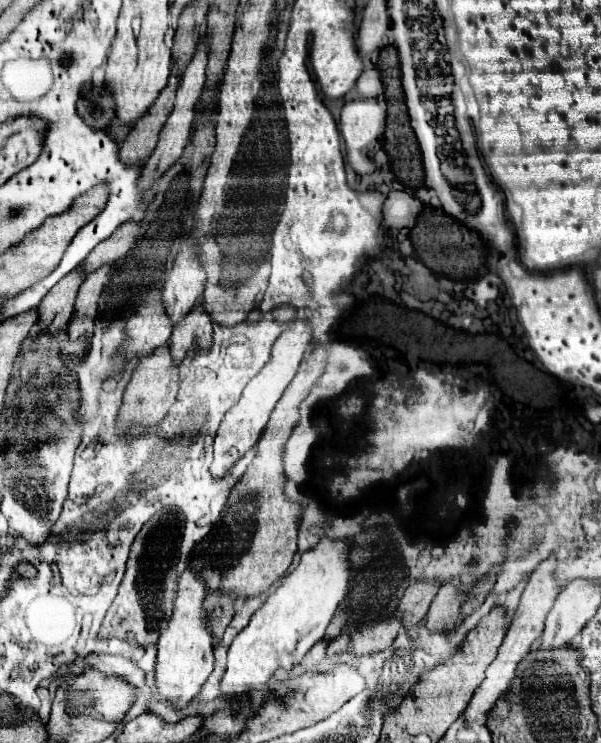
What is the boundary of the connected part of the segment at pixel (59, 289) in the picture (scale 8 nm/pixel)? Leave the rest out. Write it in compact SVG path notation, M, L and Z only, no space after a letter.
M76 268L66 278L62 278L38 304L38 332L56 332L62 326L68 324L72 312L74 312L74 298L82 284L84 276L82 270Z

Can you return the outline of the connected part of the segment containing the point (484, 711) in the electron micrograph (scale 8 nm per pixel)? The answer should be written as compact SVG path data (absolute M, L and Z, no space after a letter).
M548 558L530 574L530 580L528 580L528 584L524 588L522 598L520 598L520 606L518 606L518 610L516 610L516 614L512 618L512 624L510 624L510 628L508 628L508 632L506 632L506 636L504 636L504 640L502 640L502 644L498 648L498 656L488 666L486 680L474 692L470 704L464 710L464 720L466 720L468 726L474 726L474 724L484 726L486 724L490 708L494 708L498 698L502 698L508 692L508 688L510 688L510 684L514 680L514 672L516 672L518 664L528 656L528 652L530 652L532 644L536 642L536 638L540 638L546 614L552 608L552 604L554 604L554 600L556 600L556 596L560 592L558 584L556 584L556 580L552 576L552 570L554 570L554 558Z

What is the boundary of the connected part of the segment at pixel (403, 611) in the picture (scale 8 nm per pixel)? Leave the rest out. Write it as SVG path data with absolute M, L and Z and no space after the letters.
M420 580L406 588L406 594L398 604L398 620L402 622L402 626L408 628L422 622L432 598L438 592L438 586L440 584L436 580Z

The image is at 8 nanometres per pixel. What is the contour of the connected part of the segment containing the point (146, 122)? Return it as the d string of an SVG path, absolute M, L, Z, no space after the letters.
M174 66L170 72L170 78L168 78L168 86L160 92L156 104L128 132L128 138L120 146L120 160L124 164L146 162L150 158L150 154L154 152L156 142L158 142L158 134L160 134L166 118L170 116L170 108L174 102L174 94L176 94L180 76L182 76L180 70Z

